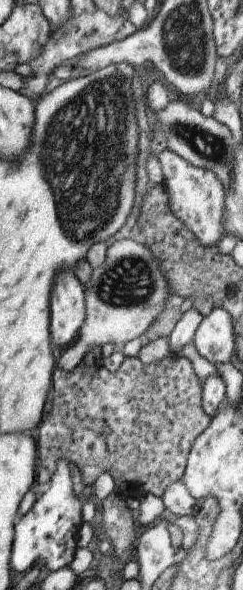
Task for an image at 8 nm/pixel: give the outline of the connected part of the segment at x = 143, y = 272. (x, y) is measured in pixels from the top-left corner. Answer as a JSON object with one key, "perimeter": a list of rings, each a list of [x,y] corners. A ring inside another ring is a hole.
{"perimeter":[[[127,238],[107,245],[105,262],[91,268],[91,282],[87,290],[83,290],[85,322],[79,336],[57,361],[63,372],[71,372],[79,366],[91,348],[113,344],[115,350],[121,351],[127,342],[144,334],[153,320],[165,310],[162,301],[167,302],[169,298],[169,282],[153,254],[145,242]]]}

